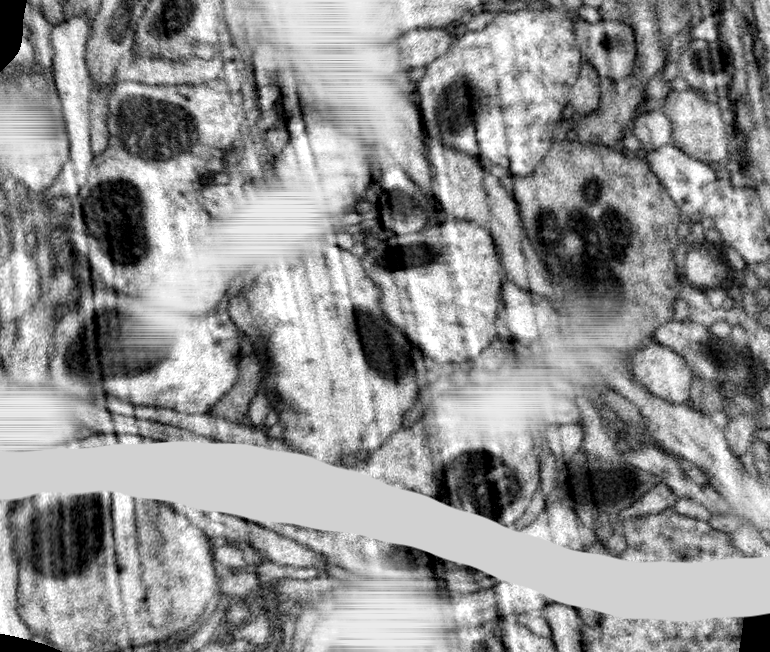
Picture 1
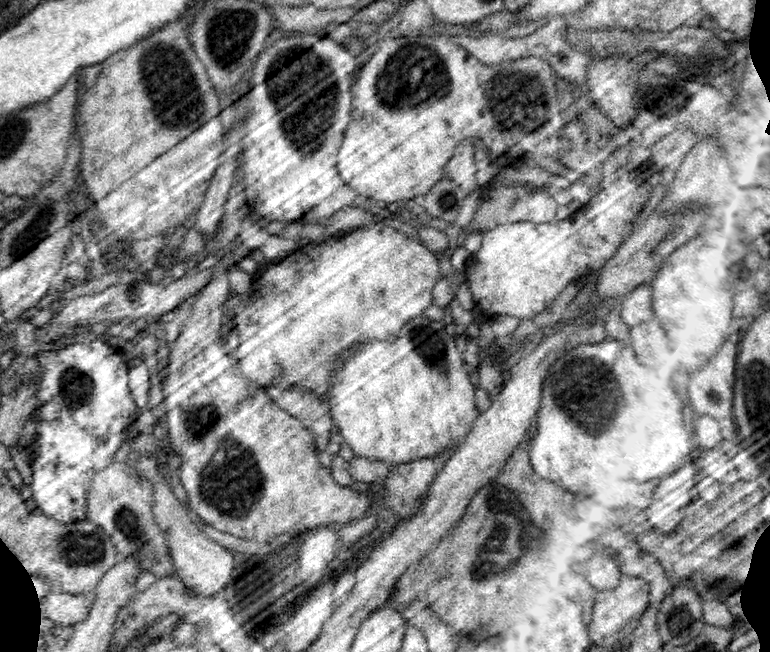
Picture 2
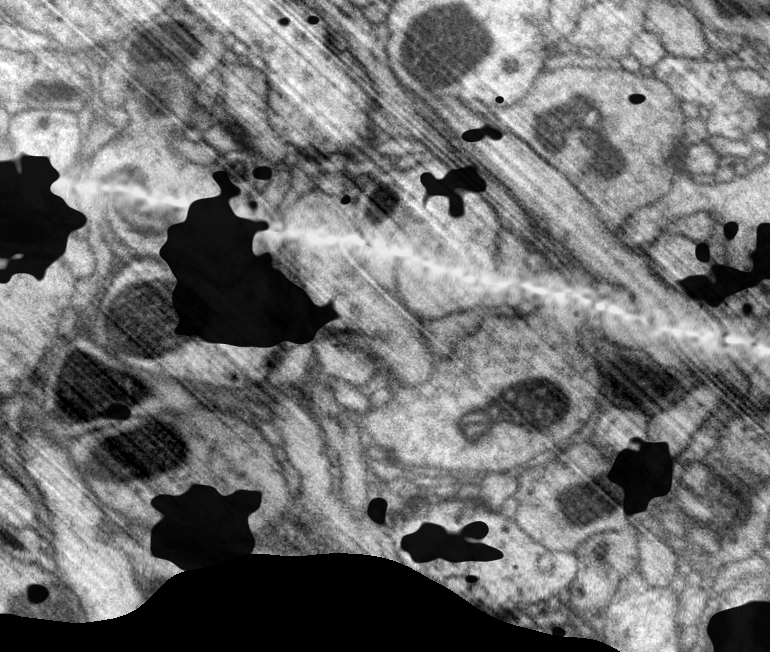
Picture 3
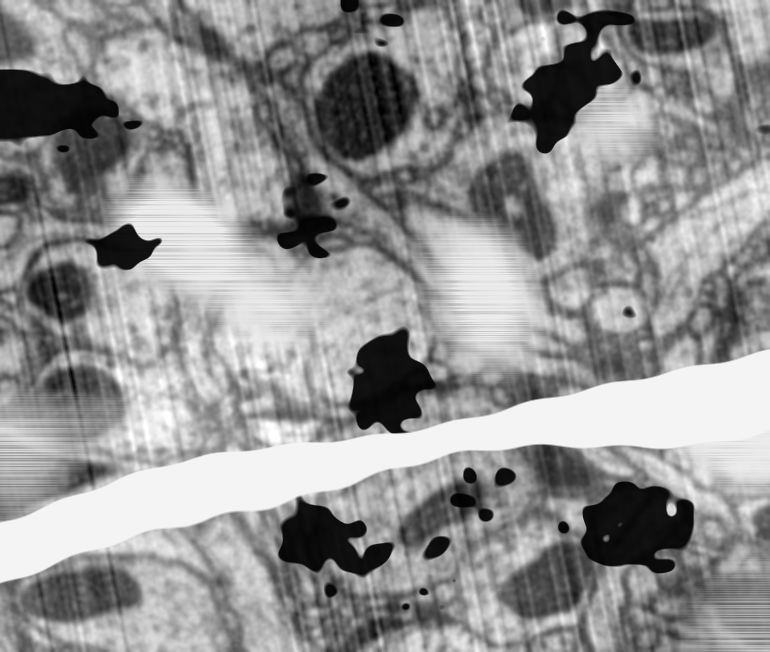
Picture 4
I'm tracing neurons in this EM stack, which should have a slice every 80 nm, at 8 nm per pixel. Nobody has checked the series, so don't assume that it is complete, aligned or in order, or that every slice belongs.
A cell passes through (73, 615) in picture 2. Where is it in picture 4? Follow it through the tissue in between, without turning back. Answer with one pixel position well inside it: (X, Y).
(603, 627)

